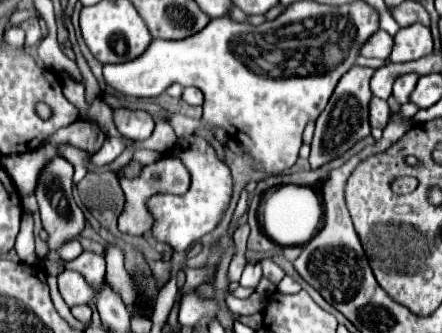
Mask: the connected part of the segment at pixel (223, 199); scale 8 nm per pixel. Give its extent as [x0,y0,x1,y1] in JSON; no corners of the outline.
[148,135,232,253]

